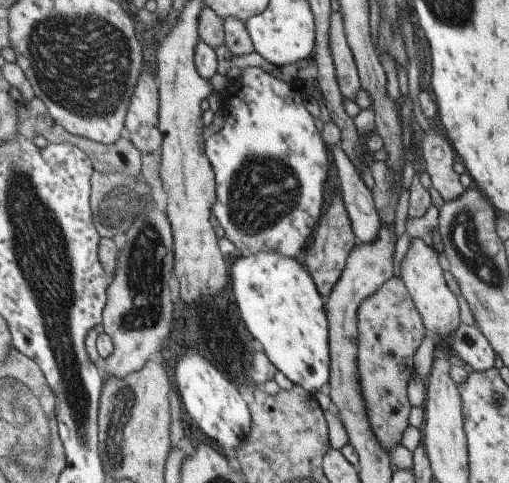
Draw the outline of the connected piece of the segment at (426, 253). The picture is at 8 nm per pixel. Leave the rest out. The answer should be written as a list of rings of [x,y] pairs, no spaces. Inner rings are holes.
[[[420,238],[410,239],[407,251],[399,265],[399,277],[402,279],[406,291],[408,291],[418,315],[420,315],[426,333],[448,339],[460,322],[456,297],[448,290],[442,273],[444,271],[438,263],[436,251]]]

